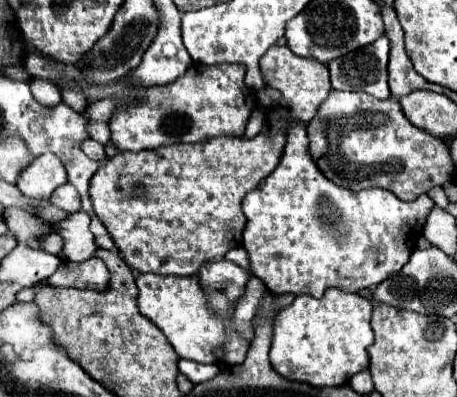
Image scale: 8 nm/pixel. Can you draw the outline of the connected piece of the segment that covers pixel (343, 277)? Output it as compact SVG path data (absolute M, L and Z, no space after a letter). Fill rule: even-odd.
M291 123L279 165L243 199L243 213L247 217L243 247L251 259L251 273L259 277L275 295L307 293L319 299L331 287L357 293L359 289L379 285L391 273L401 271L401 267L409 261L417 239L423 235L423 225L433 207L435 203L429 199L429 195L419 195L415 201L401 201L387 189L367 189L355 193L335 185L333 181L325 179L317 163L313 163L305 125Z

